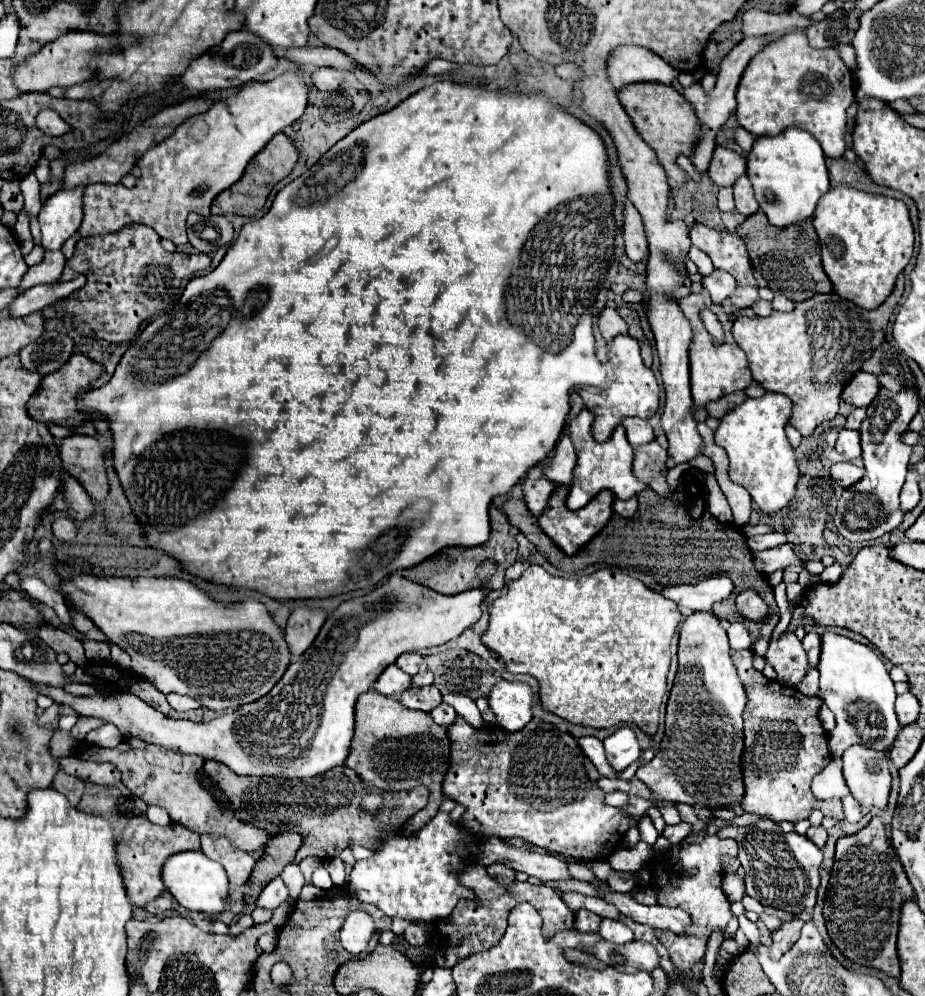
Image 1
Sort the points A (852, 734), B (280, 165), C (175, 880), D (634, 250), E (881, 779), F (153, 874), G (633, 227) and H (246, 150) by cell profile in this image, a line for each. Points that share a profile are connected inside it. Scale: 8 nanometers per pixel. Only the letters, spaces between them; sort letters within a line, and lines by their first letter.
A
B
C
D G
E
F
H

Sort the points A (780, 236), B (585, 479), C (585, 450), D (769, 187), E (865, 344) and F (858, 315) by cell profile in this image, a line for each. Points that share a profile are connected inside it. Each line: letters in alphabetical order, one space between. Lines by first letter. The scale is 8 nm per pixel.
A
B C
D
E F

